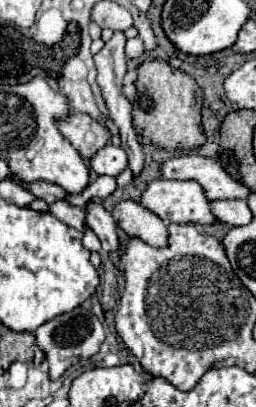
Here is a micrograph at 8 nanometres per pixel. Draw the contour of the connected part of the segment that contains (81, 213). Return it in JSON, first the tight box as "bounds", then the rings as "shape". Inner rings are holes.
{"bounds":[51,201,87,231],"shape":[[[57,201],[57,203],[51,205],[51,213],[59,221],[63,221],[63,223],[79,229],[79,231],[87,229],[87,221],[85,221],[87,219],[87,209],[85,207],[73,207],[69,201]]]}

